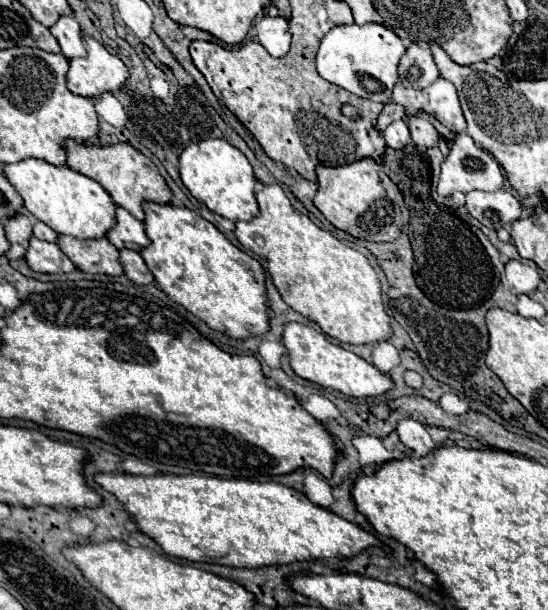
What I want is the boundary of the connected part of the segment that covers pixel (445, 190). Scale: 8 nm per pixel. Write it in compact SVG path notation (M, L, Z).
M464 132L452 142L450 154L442 162L442 174L438 182L440 196L452 196L454 192L470 192L470 190L500 190L504 186L504 174L500 164L490 156L484 148L476 146L474 140Z

